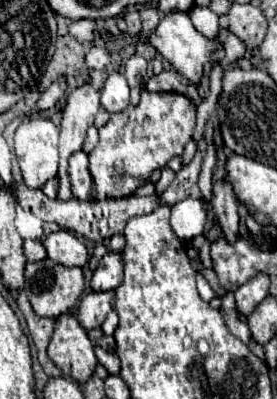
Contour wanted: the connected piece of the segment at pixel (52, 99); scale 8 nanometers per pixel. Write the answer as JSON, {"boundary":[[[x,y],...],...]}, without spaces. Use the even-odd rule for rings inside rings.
{"boundary":[[[57,80],[51,84],[51,88],[47,92],[41,94],[39,102],[37,102],[37,110],[47,110],[51,106],[55,106],[55,102],[63,96],[63,92],[67,90],[67,84],[63,80]]]}

